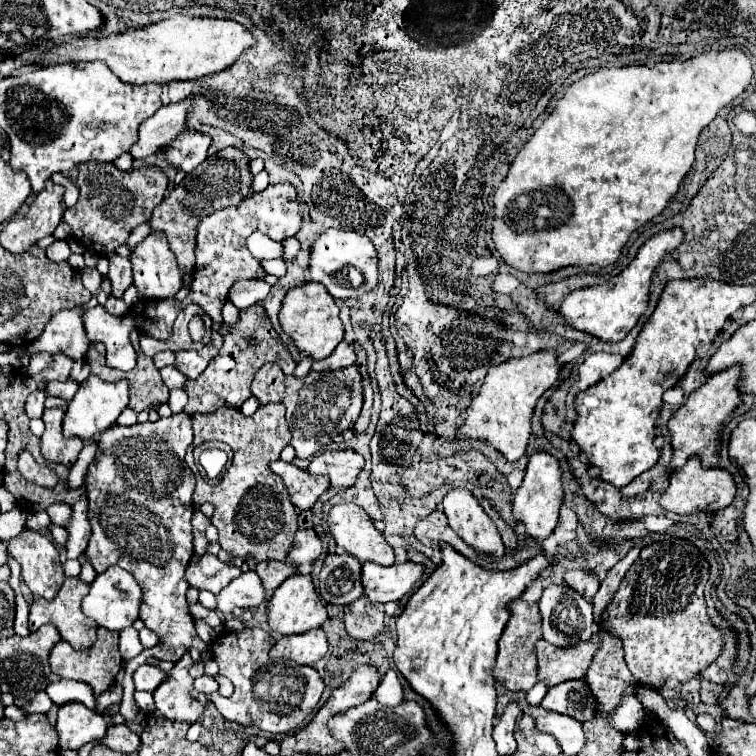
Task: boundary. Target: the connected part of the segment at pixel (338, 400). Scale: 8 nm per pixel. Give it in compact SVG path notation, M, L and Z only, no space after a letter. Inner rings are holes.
M271 362L263 364L255 372L255 380L251 384L253 396L259 398L259 404L265 402L281 402L287 408L287 424L291 428L291 446L295 448L297 458L311 458L319 454L335 436L343 434L345 430L353 428L355 420L359 418L363 406L363 378L359 368L347 366L343 370L331 372L309 372L303 378L283 374L281 366Z

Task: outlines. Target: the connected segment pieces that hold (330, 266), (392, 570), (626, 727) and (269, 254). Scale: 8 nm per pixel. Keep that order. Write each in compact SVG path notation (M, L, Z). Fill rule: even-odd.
M329 228L325 230L311 248L311 280L325 284L333 298L359 298L377 286L379 258L373 242L359 232L345 232Z
M365 562L361 570L361 580L365 594L369 596L371 602L391 602L391 600L401 600L405 594L409 594L415 582L421 580L423 572L425 566L415 562L393 564L393 566L377 566Z
M625 696L623 702L617 706L613 724L623 730L623 734L635 732L637 724L643 720L643 704L637 696Z
M255 232L255 234L249 236L247 248L249 248L249 252L251 252L255 258L261 258L261 260L281 258L281 256L283 256L283 244L271 240L269 236L265 236L265 234L261 234L261 232Z

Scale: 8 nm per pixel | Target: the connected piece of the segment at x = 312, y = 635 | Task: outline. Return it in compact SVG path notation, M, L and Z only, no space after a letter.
M321 628L309 630L299 636L281 636L277 642L271 646L269 656L275 658L289 658L297 664L307 664L313 666L317 660L321 660L327 654L329 642L327 636Z

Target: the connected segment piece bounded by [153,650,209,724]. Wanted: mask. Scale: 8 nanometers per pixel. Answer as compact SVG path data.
M187 650L187 654L183 654L183 658L169 672L167 680L153 692L153 698L165 718L195 724L205 716L209 696L193 688L193 678L189 674L191 664L191 650Z

